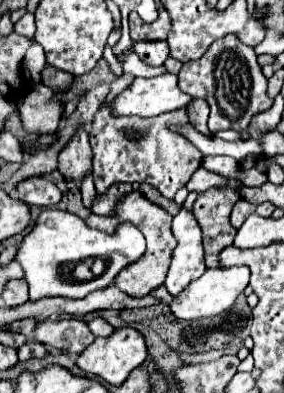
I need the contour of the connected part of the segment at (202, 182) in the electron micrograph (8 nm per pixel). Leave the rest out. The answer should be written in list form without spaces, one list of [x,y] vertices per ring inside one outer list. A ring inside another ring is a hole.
[[[198,168],[198,172],[194,172],[192,180],[186,184],[188,192],[196,192],[196,194],[202,194],[206,192],[208,188],[226,188],[228,180],[216,172],[210,172],[206,168]]]

